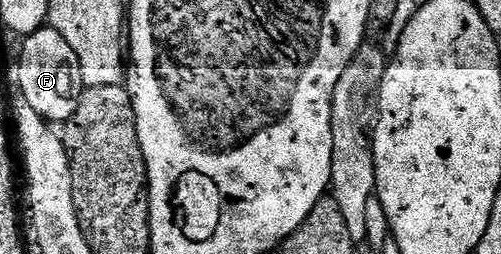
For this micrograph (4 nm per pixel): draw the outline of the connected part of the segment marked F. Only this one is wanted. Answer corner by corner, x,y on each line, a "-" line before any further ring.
43,27
27,36
21,43
22,54
18,57
16,85
28,99
29,106
49,123
64,123
76,111
84,86
76,51
68,47
64,35
55,29

